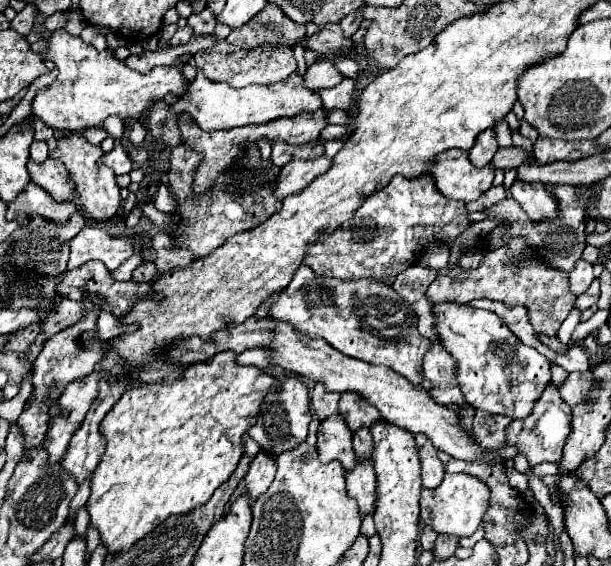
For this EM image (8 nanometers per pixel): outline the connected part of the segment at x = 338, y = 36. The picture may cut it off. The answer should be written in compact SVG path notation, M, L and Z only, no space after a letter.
M325 24L317 34L305 36L305 40L301 40L301 46L311 48L323 56L333 56L337 52L351 50L355 44L351 42L351 38L343 36L339 24Z

